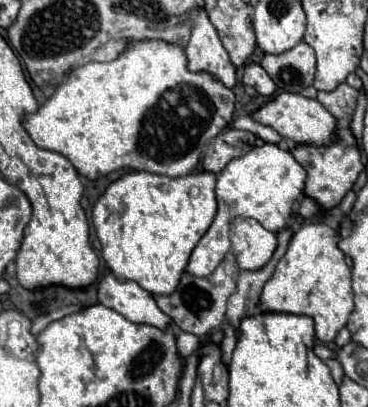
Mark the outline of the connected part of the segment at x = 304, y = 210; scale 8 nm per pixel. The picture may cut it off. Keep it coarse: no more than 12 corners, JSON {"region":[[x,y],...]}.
{"region":[[303,199],[297,215],[309,221],[319,211],[311,199]]}

